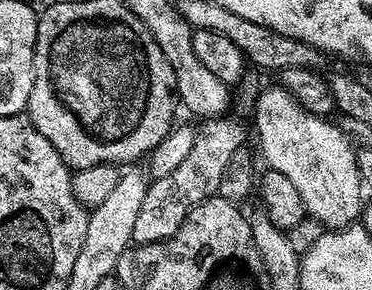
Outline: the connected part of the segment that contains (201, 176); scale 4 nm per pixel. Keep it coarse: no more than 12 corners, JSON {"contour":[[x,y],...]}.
{"contour":[[233,116],[207,118],[175,172],[150,181],[134,243],[166,242],[217,194],[242,149]]}

